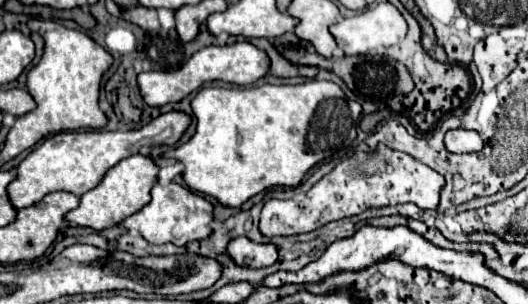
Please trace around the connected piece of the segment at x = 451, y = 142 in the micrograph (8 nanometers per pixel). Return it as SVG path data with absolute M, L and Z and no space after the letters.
M450 129L444 137L446 149L452 153L476 153L484 147L484 141L474 129Z

